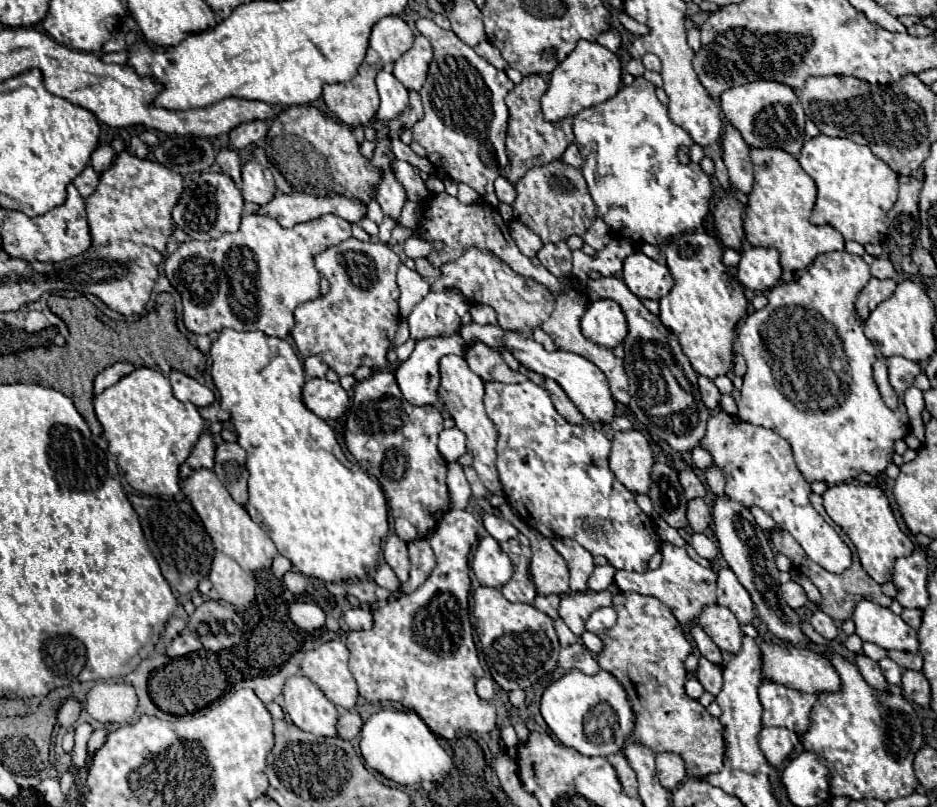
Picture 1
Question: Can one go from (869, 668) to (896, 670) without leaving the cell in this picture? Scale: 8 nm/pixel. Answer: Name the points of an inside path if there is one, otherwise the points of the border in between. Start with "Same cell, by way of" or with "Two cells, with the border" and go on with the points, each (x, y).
Two cells, with the border (878, 661), (881, 672), (883, 672), (883, 676), (887, 679), (887, 682), (889, 682), (890, 687), (894, 689)

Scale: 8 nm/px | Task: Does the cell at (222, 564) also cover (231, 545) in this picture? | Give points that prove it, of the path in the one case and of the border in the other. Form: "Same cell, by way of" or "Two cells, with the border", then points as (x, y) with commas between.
Two cells, with the border (216, 551), (224, 552), (227, 556), (233, 558), (239, 566), (254, 573)

